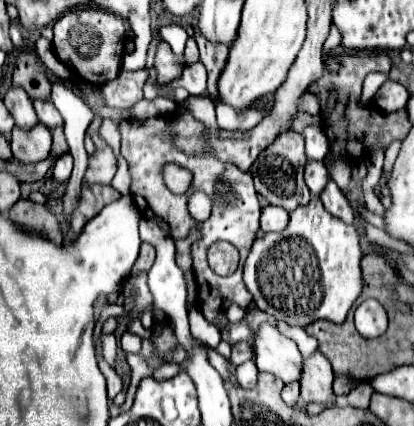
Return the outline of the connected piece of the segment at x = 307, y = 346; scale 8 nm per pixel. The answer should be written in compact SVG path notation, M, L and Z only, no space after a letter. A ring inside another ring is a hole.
M278 321L277 327L282 334L286 335L286 337L292 337L292 339L298 343L298 349L300 349L300 353L304 355L304 359L310 357L312 353L316 353L318 341L316 341L312 335L308 335L308 333L304 331L304 328L290 326L284 321Z

